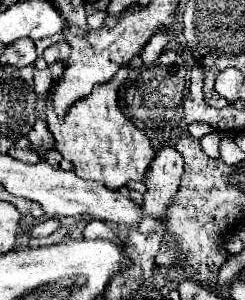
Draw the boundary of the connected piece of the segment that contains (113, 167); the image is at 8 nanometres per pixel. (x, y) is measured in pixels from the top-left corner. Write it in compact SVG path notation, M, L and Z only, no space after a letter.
M54 62L48 66L52 72L52 88L44 96L44 114L48 122L48 130L56 138L56 150L74 164L74 172L84 180L96 180L104 182L104 186L116 190L120 186L126 186L130 180L144 180L144 170L148 168L148 162L152 162L152 142L140 130L130 118L124 116L120 108L120 88L128 80L130 66L122 66L116 76L100 86L94 86L92 92L80 100L76 100L64 118L58 118L54 112L52 102L52 90L56 82L62 78L66 64Z

